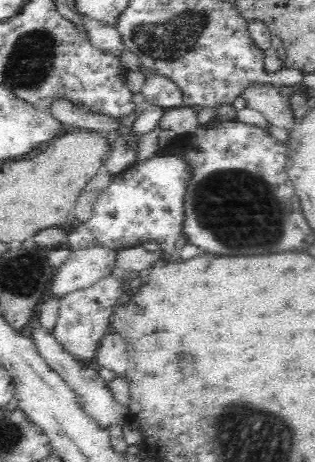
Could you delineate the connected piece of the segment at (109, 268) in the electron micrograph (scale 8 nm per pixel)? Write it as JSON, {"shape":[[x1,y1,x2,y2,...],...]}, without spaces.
{"shape":[[98,244,70,250,64,264,56,268,51,296,60,299,65,294,88,288,106,276,117,274,116,258,117,250]]}

